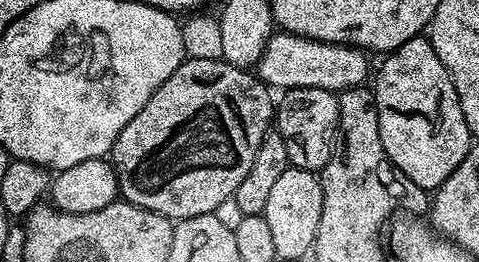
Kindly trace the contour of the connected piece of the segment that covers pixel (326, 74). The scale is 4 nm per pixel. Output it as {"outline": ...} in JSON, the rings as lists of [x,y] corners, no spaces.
{"outline":[[[274,32],[259,56],[255,73],[266,86],[277,92],[295,88],[323,88],[340,92],[350,90],[352,86],[362,85],[368,74],[370,77],[369,58],[370,55],[366,51],[355,46],[340,46],[311,40],[298,34]]]}

